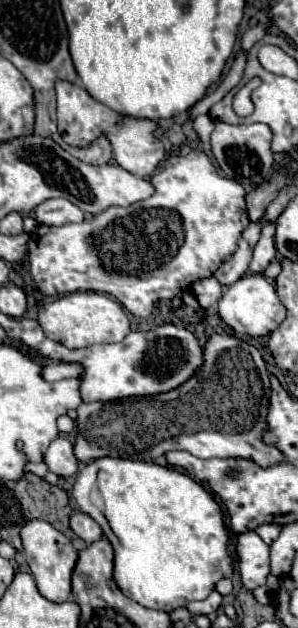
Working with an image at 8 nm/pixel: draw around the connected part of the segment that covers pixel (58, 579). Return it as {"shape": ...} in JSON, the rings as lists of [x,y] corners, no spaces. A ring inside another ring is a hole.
{"shape":[[[42,519],[28,521],[22,527],[20,537],[22,537],[22,545],[24,545],[26,563],[30,565],[30,571],[34,575],[34,579],[36,579],[36,585],[38,585],[38,591],[48,601],[54,601],[54,603],[68,601],[70,599],[70,591],[72,591],[70,575],[72,575],[72,569],[76,565],[78,551],[70,545],[70,541],[58,529],[54,529],[48,521],[42,521]]]}

